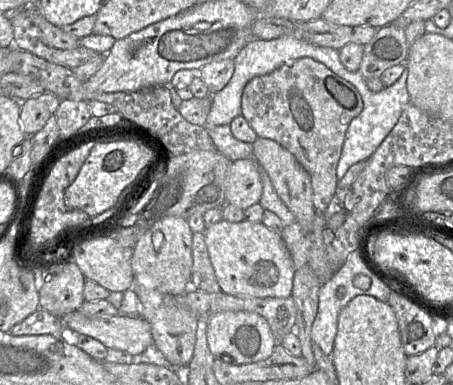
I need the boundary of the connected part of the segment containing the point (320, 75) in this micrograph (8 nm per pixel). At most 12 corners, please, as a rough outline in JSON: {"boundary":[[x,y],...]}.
{"boundary":[[302,57],[251,79],[242,115],[290,151],[324,212],[357,88]]}

